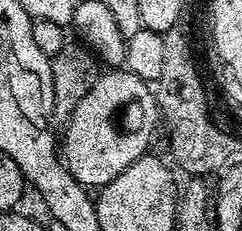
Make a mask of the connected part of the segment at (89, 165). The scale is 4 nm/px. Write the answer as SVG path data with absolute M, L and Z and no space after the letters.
M110 69L99 74L96 85L80 97L80 105L70 114L60 139L64 164L72 177L87 189L110 184L128 165L151 150L154 130L160 127L158 100L151 84L125 69Z

